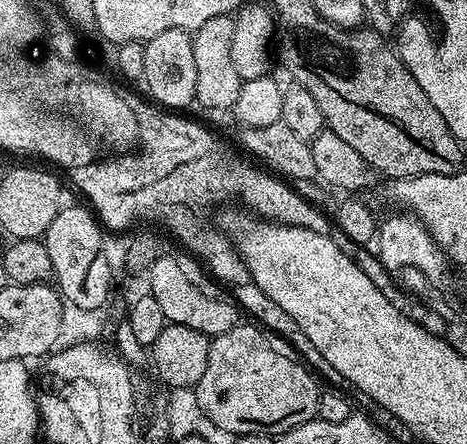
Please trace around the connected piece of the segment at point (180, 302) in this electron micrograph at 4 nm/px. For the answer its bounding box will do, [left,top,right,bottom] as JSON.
[148,256,239,339]

